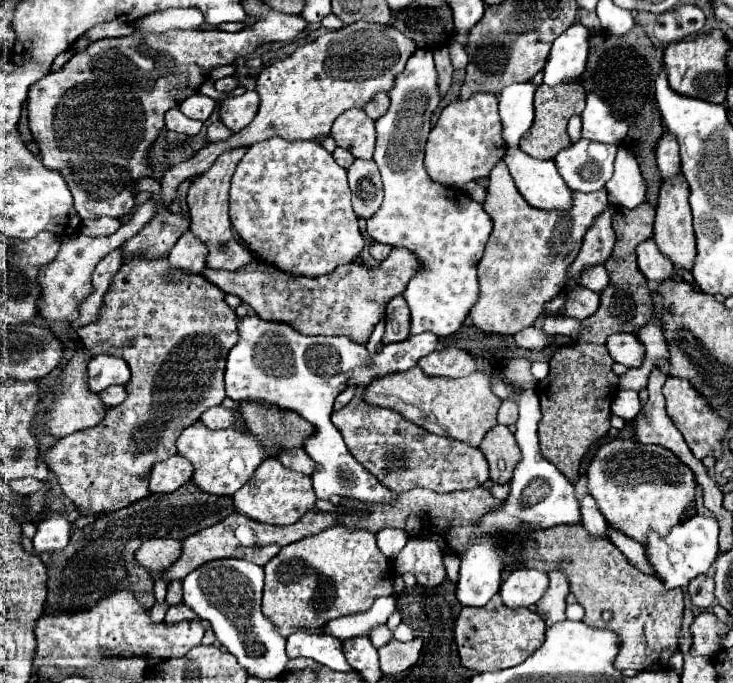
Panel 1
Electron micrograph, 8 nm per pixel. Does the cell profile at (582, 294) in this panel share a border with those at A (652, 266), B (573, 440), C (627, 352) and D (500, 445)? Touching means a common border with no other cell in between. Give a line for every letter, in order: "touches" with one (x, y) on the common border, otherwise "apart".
A: apart
B: touches (596, 310)
C: apart
D: apart

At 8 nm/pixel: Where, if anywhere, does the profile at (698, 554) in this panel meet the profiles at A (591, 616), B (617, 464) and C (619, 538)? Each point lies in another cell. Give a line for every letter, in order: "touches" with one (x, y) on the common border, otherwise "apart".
A: touches (665, 585)
B: touches (659, 535)
C: touches (649, 560)

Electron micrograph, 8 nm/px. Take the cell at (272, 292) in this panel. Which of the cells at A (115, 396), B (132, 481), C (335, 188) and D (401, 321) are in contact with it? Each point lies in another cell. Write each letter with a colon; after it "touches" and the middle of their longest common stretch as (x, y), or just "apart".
A: apart
B: touches (213, 283)
C: touches (299, 275)
D: touches (390, 300)

